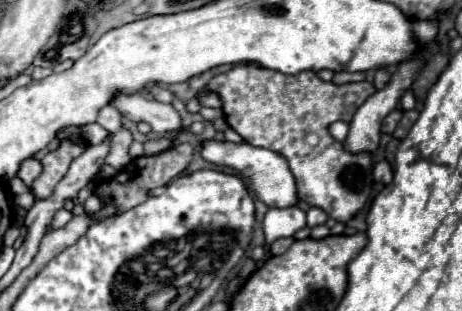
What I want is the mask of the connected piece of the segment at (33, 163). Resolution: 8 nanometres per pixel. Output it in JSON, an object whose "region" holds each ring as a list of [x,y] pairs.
{"region":[[[27,158],[21,166],[19,166],[19,172],[17,176],[25,182],[25,184],[33,184],[33,180],[39,176],[39,172],[43,170],[41,162],[37,158]]]}

